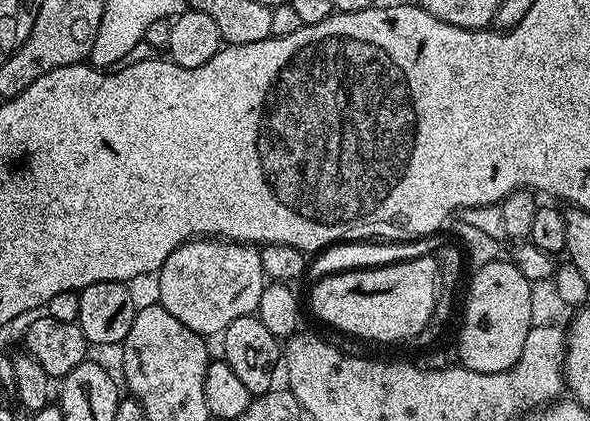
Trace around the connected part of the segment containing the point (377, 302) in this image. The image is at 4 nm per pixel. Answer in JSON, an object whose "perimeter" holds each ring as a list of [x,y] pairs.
{"perimeter":[[[433,254],[422,255],[418,259],[405,259],[403,263],[388,263],[384,267],[368,267],[357,271],[341,271],[338,275],[329,275],[317,280],[310,291],[310,307],[314,310],[314,315],[318,319],[323,319],[330,327],[335,327],[338,331],[343,331],[346,335],[355,335],[358,339],[375,339],[378,343],[398,343],[401,339],[413,340],[421,333],[429,319],[433,317],[435,295],[439,291],[440,266],[437,258]]]}

